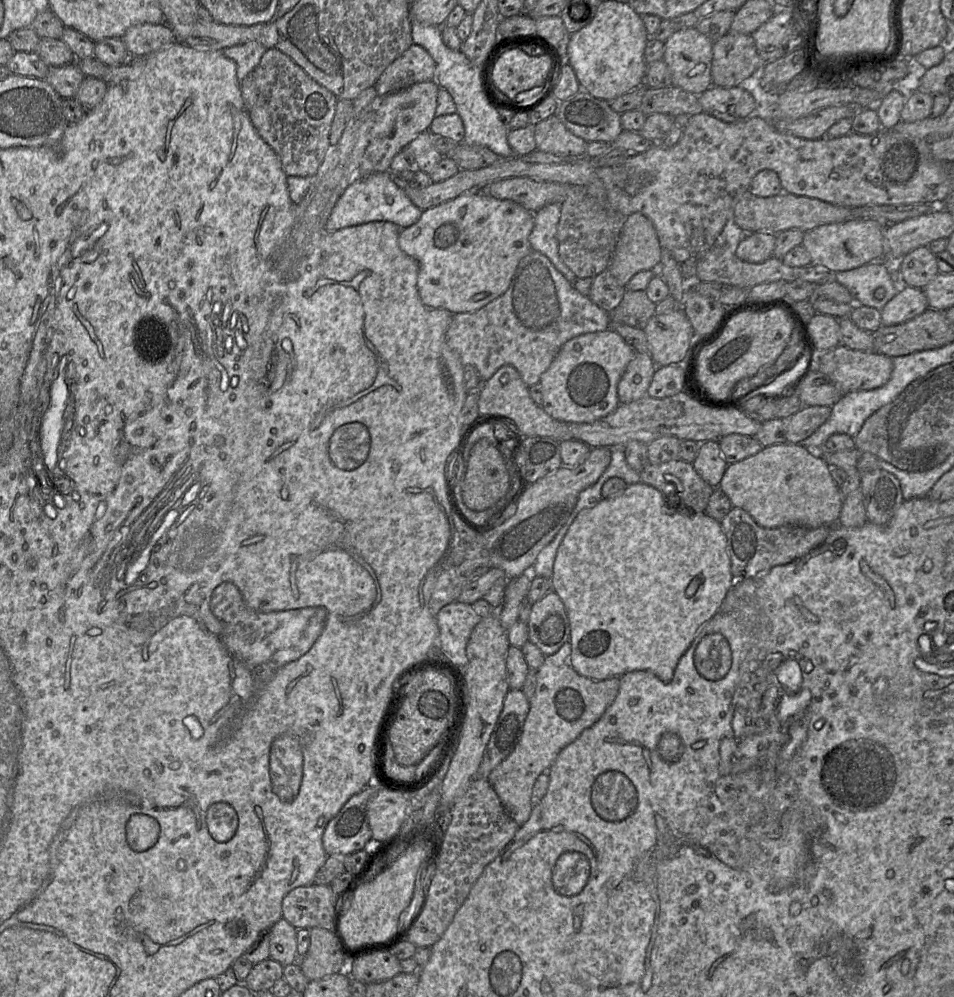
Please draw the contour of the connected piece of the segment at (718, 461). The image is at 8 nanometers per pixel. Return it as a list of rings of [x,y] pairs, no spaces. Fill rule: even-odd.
[[[718,441],[700,443],[698,454],[692,463],[696,472],[713,487],[718,487],[728,466],[722,456]]]

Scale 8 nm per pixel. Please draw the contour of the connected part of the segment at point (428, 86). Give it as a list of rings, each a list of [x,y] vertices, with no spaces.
[[[435,80],[413,84],[392,92],[377,101],[376,121],[369,133],[369,142],[363,155],[359,174],[389,172],[393,158],[420,134],[429,130],[436,117],[439,86]]]

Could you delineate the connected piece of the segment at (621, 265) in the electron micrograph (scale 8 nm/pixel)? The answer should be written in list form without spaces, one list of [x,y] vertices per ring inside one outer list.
[[[641,213],[627,217],[607,271],[621,286],[640,271],[658,268],[661,244],[649,218]]]

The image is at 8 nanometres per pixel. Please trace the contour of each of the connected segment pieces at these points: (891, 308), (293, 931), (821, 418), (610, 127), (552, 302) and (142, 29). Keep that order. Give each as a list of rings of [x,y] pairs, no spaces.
[[[906,286],[880,311],[881,324],[892,326],[904,323],[922,314],[929,308],[922,289]]]
[[[281,918],[269,929],[270,958],[283,966],[298,961],[297,929]]]
[[[806,406],[786,419],[785,441],[800,444],[817,430],[830,416],[829,406]]]
[[[582,89],[571,98],[558,102],[555,113],[555,116],[575,136],[587,143],[606,142],[608,144],[612,144],[623,131],[620,115],[610,107],[608,101],[596,98]]]
[[[531,251],[525,256],[520,263],[511,279],[510,285],[507,291],[494,299],[484,307],[474,312],[463,312],[454,314],[452,321],[446,332],[446,342],[449,347],[457,352],[460,356],[461,362],[464,366],[473,366],[482,381],[486,381],[492,377],[492,375],[503,365],[512,365],[521,375],[525,384],[530,387],[540,382],[541,375],[549,368],[555,356],[561,349],[561,347],[570,339],[579,336],[581,334],[604,331],[612,327],[610,320],[610,313],[606,312],[595,304],[588,296],[583,296],[579,293],[573,285],[553,266],[551,261],[543,254],[535,251]]]
[[[137,24],[129,27],[120,38],[130,57],[145,57],[174,42],[172,28],[165,24]]]

